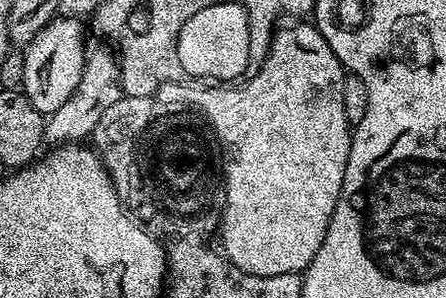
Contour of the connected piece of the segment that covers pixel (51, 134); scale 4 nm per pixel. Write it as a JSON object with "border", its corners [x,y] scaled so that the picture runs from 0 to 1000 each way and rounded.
{"border":[[[204,158],[193,181],[179,279],[170,285],[170,302],[161,302],[161,329],[152,329],[152,342],[143,342],[135,369],[110,379],[101,393],[101,480],[112,490],[137,490],[173,483],[209,460],[211,426],[224,409],[233,369],[242,369],[242,356],[271,336],[276,319],[262,185],[249,164],[244,174],[238,161]]]}

